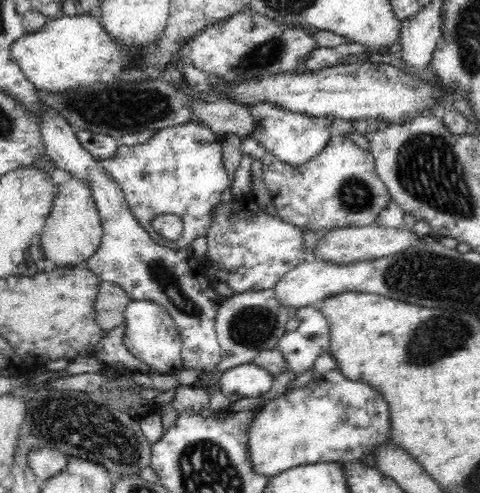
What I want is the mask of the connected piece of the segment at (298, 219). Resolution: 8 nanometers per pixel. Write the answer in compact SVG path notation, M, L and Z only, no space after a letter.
M348 135L331 136L325 147L311 161L304 164L291 165L280 161L276 155L266 153L261 159L262 178L265 182L271 201L282 221L294 226L307 226L317 232L337 228L354 228L370 226L390 203L391 194L384 181L380 179L374 164L374 155L364 149Z

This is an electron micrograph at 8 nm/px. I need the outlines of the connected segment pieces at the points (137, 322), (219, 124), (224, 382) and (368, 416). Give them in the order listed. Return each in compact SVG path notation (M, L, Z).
M129 300L125 312L126 329L123 343L127 349L162 375L170 375L182 366L182 339L172 316L160 304L146 300Z
M200 99L192 100L191 111L218 135L237 134L243 140L254 132L255 126L250 109L238 103L226 99L216 99L210 103Z
M239 364L220 377L220 390L233 403L240 398L259 397L272 388L274 376L255 364Z
M337 366L324 378L261 406L248 432L248 454L254 471L272 477L303 464L362 460L391 440L390 431L390 409L382 393L365 382L348 380Z

